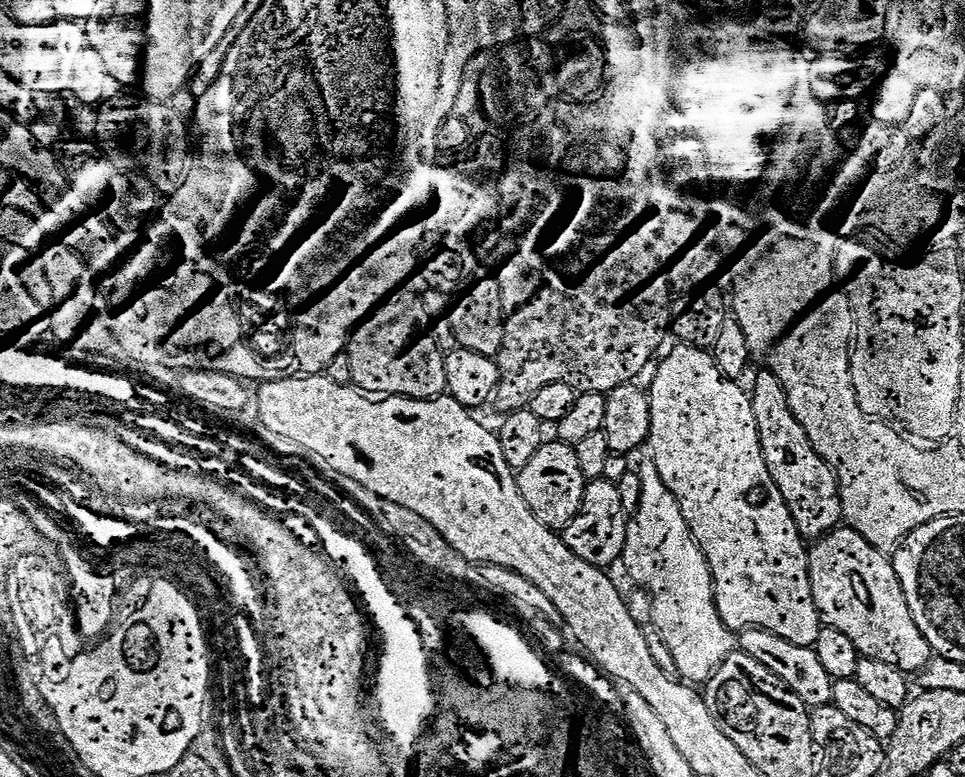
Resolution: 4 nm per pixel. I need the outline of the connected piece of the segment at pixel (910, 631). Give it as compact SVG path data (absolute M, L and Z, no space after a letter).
M841 526L811 549L810 560L812 593L816 595L821 617L827 623L829 620L835 631L846 634L861 657L881 660L906 674L928 668L934 650L928 645L921 625L916 625L900 576L885 553L870 546L853 528Z

